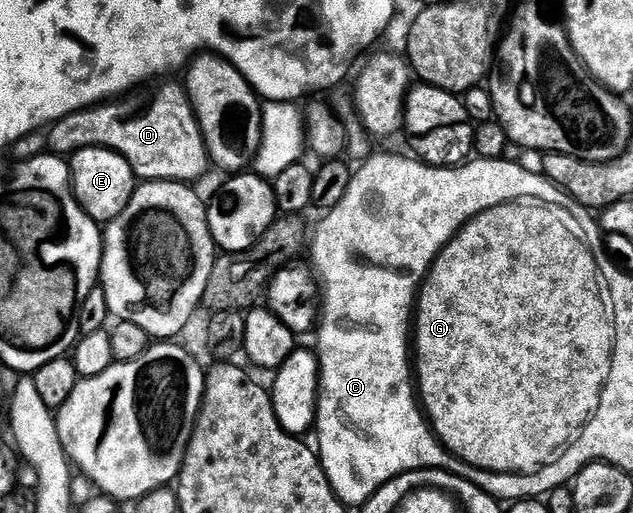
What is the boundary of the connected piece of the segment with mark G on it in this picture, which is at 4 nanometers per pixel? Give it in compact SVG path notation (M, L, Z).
M502 203L499 211L491 211L491 215L483 215L483 219L473 217L431 262L413 312L413 371L417 376L417 395L435 438L461 462L499 467L499 471L527 471L527 467L539 467L543 459L555 455L555 447L567 443L567 435L587 419L587 411L595 408L599 383L603 383L603 375L607 375L611 327L607 327L607 315L603 315L603 295L599 295L599 279L595 279L595 263L591 263L594 255L587 255L588 249L590 247L583 247L583 243L575 239L575 227L571 227L565 209L551 211L551 207L532 207L530 203L526 207Z

